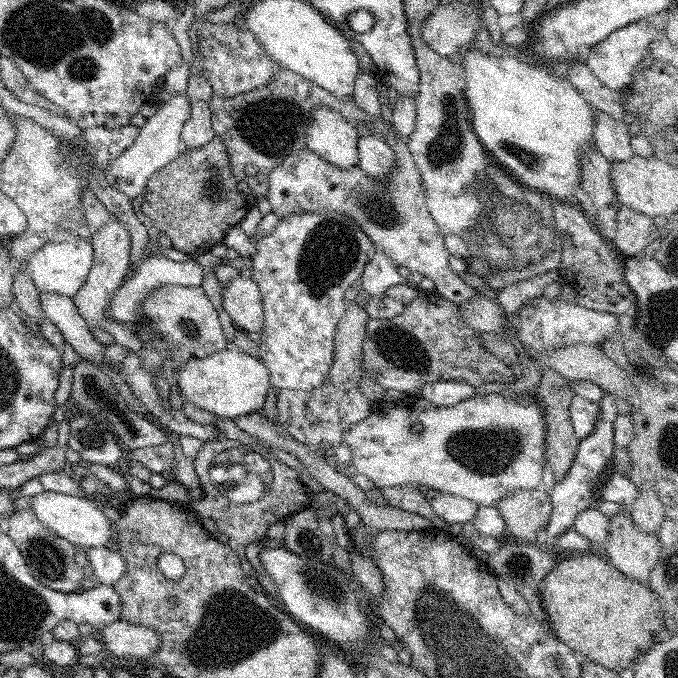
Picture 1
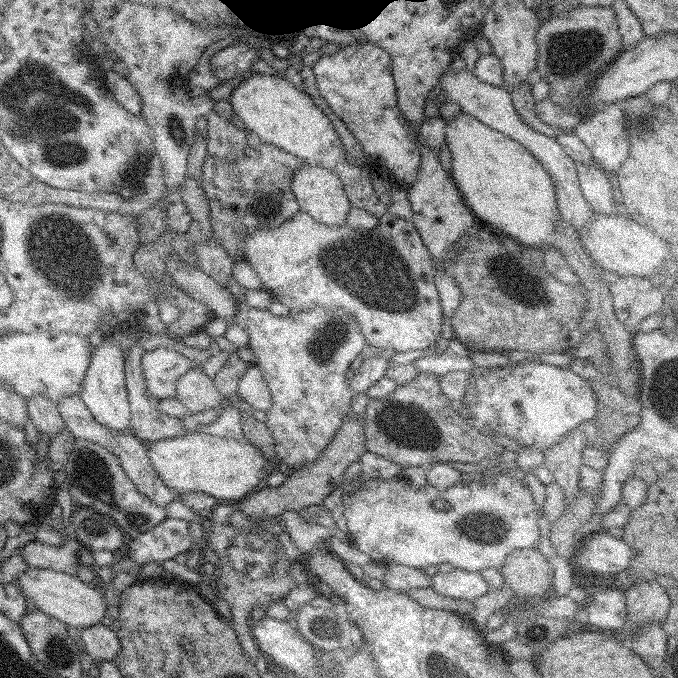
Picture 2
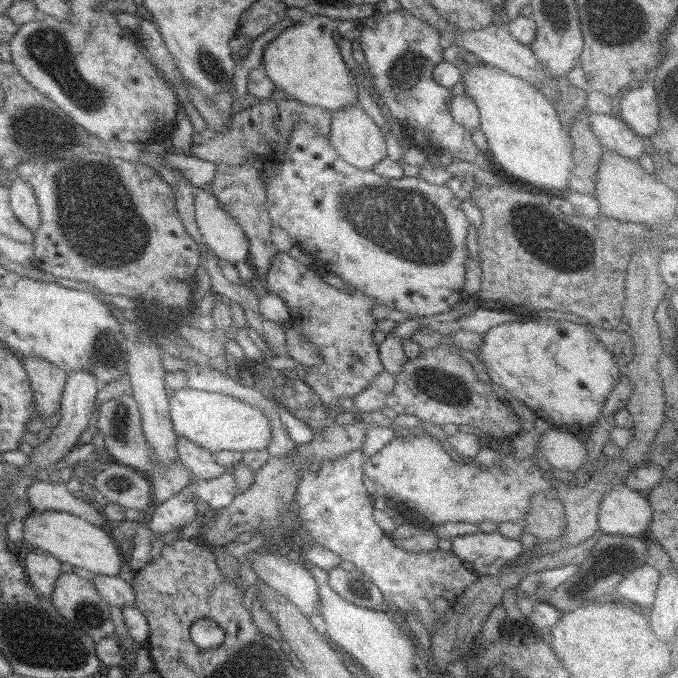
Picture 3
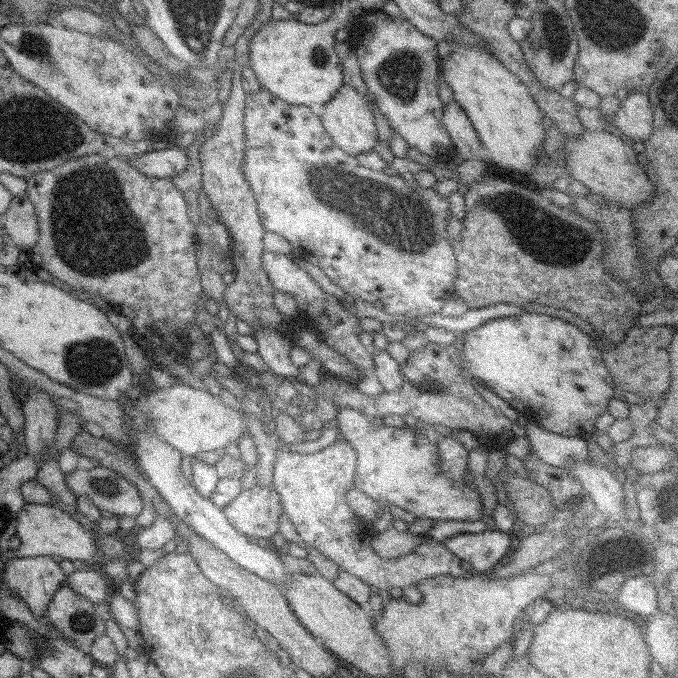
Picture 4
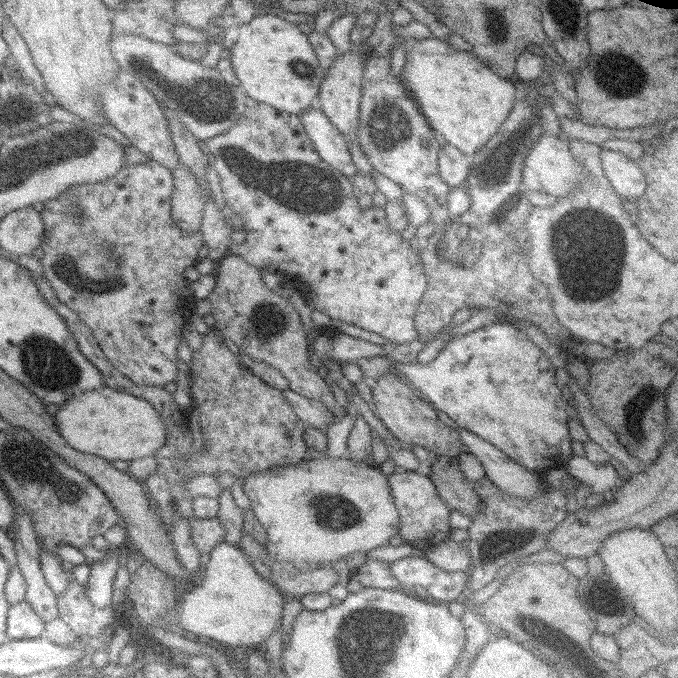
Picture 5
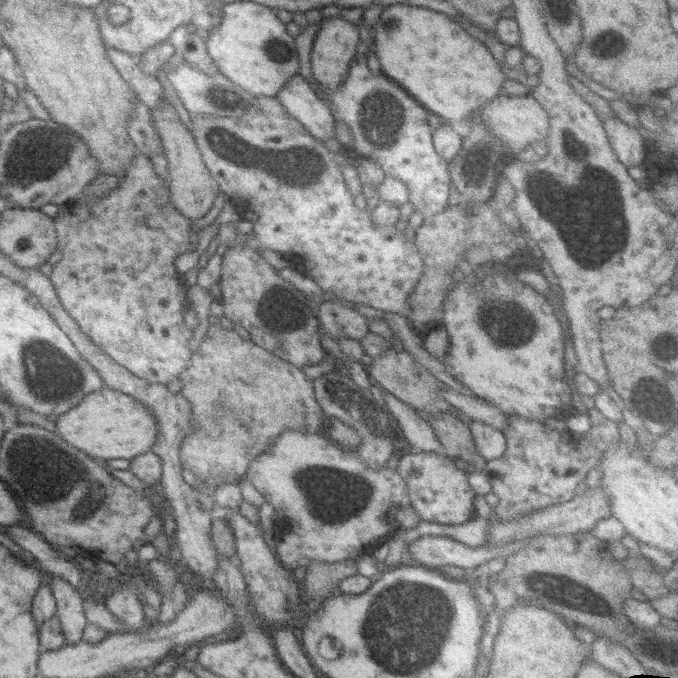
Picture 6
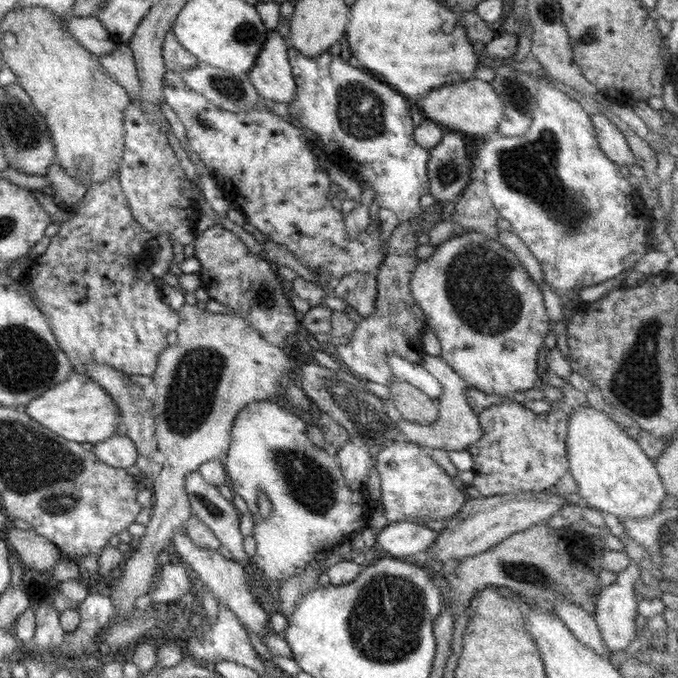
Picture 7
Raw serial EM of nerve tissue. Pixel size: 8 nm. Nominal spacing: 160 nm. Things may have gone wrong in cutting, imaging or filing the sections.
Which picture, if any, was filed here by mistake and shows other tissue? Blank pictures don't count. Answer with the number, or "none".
none

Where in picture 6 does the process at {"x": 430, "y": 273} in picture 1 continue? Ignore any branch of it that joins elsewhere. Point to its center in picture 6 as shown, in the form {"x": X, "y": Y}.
{"x": 295, "y": 185}

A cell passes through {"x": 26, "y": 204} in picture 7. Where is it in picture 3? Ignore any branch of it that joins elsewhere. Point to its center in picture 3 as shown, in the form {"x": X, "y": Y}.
{"x": 24, "y": 203}

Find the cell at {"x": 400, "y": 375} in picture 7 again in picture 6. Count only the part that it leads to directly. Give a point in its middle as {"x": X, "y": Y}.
{"x": 478, "y": 410}

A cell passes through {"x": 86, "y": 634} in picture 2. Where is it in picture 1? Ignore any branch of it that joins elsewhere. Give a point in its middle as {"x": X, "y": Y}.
{"x": 108, "y": 567}

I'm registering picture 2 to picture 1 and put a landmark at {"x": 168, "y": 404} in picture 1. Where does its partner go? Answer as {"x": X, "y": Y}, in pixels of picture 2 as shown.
{"x": 177, "y": 487}

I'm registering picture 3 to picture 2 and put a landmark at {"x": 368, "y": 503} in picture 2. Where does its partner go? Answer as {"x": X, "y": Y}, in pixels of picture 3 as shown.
{"x": 403, "y": 463}

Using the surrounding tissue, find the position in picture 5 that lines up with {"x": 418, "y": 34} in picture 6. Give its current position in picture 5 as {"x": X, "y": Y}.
{"x": 427, "y": 58}

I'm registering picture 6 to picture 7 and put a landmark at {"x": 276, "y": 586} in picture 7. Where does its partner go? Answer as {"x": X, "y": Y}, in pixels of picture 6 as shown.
{"x": 294, "y": 600}

